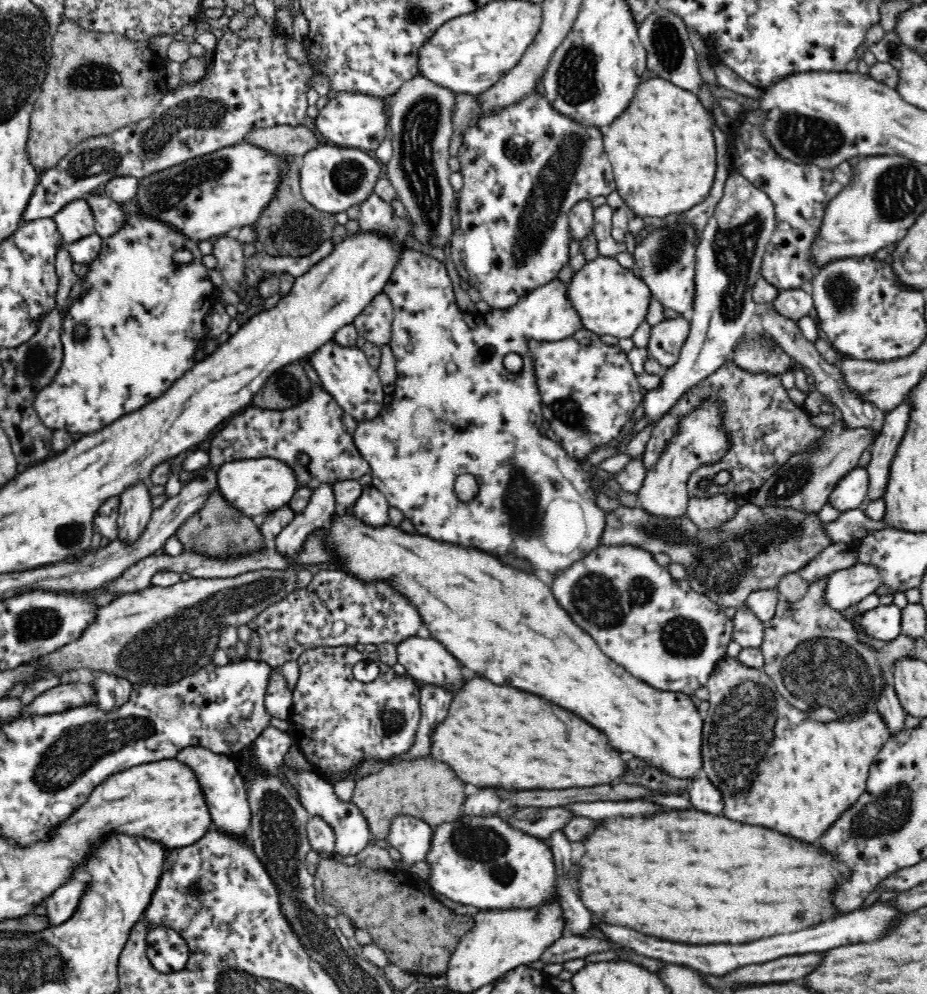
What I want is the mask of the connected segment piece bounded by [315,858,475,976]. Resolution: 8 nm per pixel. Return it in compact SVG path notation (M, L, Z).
M321 859L315 877L322 880L322 899L336 908L338 915L346 914L352 924L371 934L374 944L381 948L390 965L412 975L442 975L459 938L472 930L472 911L451 911L438 901L426 880L408 870L374 870L364 864L345 865L334 859Z

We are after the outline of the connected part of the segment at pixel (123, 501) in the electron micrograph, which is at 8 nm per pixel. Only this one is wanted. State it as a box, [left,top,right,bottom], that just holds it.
[118,481,154,543]

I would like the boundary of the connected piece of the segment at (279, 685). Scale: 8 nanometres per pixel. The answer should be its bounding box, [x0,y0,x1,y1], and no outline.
[265,670,293,720]

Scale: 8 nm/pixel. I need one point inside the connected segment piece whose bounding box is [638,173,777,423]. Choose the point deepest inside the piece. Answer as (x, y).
(729, 257)

